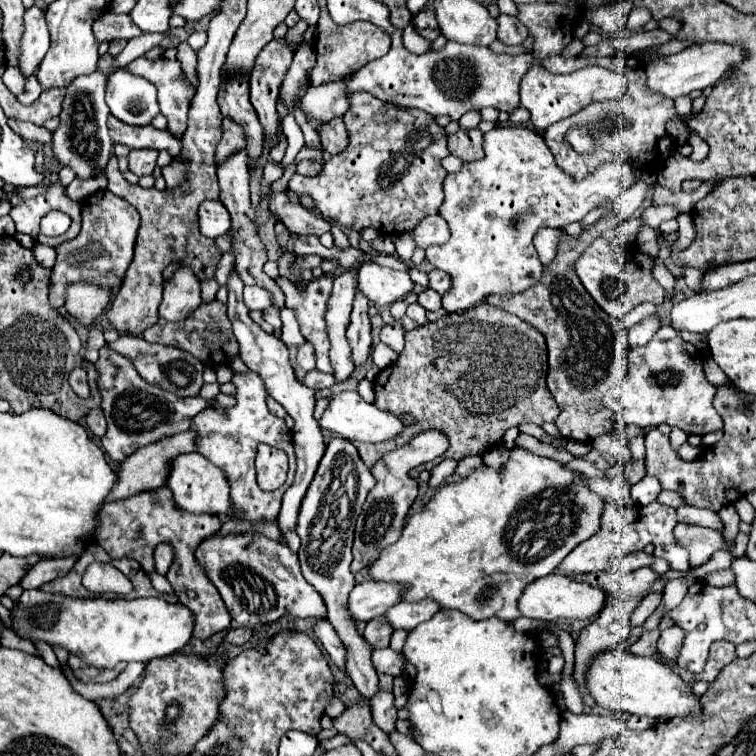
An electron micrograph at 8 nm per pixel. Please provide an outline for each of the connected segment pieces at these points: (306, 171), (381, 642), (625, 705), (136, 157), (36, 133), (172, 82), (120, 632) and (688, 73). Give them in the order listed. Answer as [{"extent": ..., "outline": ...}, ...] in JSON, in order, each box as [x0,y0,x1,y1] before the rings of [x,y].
[{"extent":[297,160,321,176],"outline":[[[303,160],[297,164],[297,174],[305,176],[316,176],[321,172],[321,166],[311,160]]]},{"extent":[363,618,393,650],"outline":[[[373,618],[367,622],[363,638],[367,640],[367,644],[371,644],[373,650],[377,648],[387,648],[389,646],[389,638],[391,638],[393,630],[389,628],[389,624],[383,618]]]},{"extent":[587,648,703,718],"outline":[[[625,648],[603,652],[593,660],[593,666],[587,674],[587,688],[597,704],[613,712],[651,718],[687,718],[703,712],[701,698],[693,694],[693,686],[683,682],[679,674],[655,658],[639,658]]]},{"extent":[129,150,159,176],"outline":[[[131,150],[129,170],[137,176],[151,174],[157,164],[157,156],[159,156],[159,152],[155,152],[155,150]]]},{"extent":[9,120,51,142],"outline":[[[9,120],[11,130],[17,132],[23,140],[27,142],[51,142],[51,132],[45,126],[35,126],[31,122],[17,122],[17,120]]]},{"extent":[125,58,193,140],"outline":[[[137,58],[125,66],[127,72],[133,72],[141,78],[147,78],[155,84],[159,92],[159,108],[161,114],[167,118],[167,130],[175,138],[181,140],[187,128],[187,110],[191,102],[193,90],[181,80],[181,64],[177,60],[143,60]]]},{"extent":[11,590,193,668],"outline":[[[23,590],[11,608],[13,632],[31,644],[45,642],[81,656],[89,666],[115,668],[119,662],[149,662],[181,650],[193,630],[187,606],[169,604],[163,598],[105,600],[73,598],[43,590]]]},{"extent":[645,44,745,100],"outline":[[[701,44],[701,46],[689,46],[679,54],[667,56],[667,58],[657,58],[645,64],[645,84],[651,92],[659,92],[661,96],[667,96],[671,100],[679,98],[679,96],[687,96],[695,90],[703,90],[707,86],[715,86],[717,80],[731,70],[737,62],[741,62],[745,56],[745,52],[737,46],[729,46],[729,44]]]}]

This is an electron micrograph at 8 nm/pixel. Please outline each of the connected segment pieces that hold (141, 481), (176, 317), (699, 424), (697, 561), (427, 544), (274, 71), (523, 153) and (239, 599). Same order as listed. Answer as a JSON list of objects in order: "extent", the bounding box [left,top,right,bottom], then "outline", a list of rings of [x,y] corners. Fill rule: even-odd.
[{"extent":[107,430,195,500],"outline":[[[187,430],[183,434],[175,434],[171,438],[165,438],[165,440],[159,440],[155,444],[145,446],[145,448],[139,448],[125,462],[121,462],[121,468],[117,472],[119,478],[117,478],[111,494],[107,496],[107,500],[127,498],[127,496],[133,496],[137,492],[153,490],[153,488],[163,486],[165,484],[165,478],[167,478],[167,466],[169,466],[171,458],[175,458],[175,456],[179,456],[183,452],[195,452],[195,432],[191,432],[191,430]]]},{"extent":[159,266,203,322],"outline":[[[181,266],[169,280],[163,282],[163,302],[159,306],[159,318],[167,322],[185,320],[201,304],[203,300],[199,278],[189,266]]]},{"extent":[603,326,723,434],"outline":[[[661,326],[649,344],[631,348],[629,374],[615,382],[603,396],[603,406],[613,410],[625,424],[637,424],[643,430],[669,424],[687,434],[707,434],[723,428],[721,416],[713,408],[717,388],[703,374],[703,354],[693,344],[681,340],[671,326]]]},{"extent":[673,524,731,566],"outline":[[[677,524],[673,536],[679,546],[687,548],[691,566],[701,566],[711,558],[715,550],[729,550],[731,546],[731,542],[725,542],[717,530],[691,524]]]},{"extent":[367,448,601,622],"outline":[[[513,448],[503,470],[497,472],[483,466],[457,484],[441,486],[427,506],[407,520],[401,538],[367,566],[367,572],[377,582],[401,584],[403,602],[419,602],[427,598],[439,602],[441,608],[459,610],[473,620],[499,616],[501,620],[515,622],[519,618],[517,600],[523,588],[533,580],[551,574],[577,544],[593,536],[599,530],[601,510],[601,498],[589,492],[575,472],[563,470],[555,460]],[[543,492],[549,492],[549,512],[535,506],[527,508],[527,504],[533,504]]]},{"extent":[249,38,295,144],"outline":[[[285,38],[271,40],[257,56],[255,66],[249,74],[249,88],[251,88],[251,104],[263,124],[267,136],[271,136],[271,144],[277,142],[277,94],[279,84],[291,66],[295,48],[287,44]]]},{"extent":[425,126,641,312],"outline":[[[495,126],[485,134],[485,158],[477,162],[465,162],[463,168],[455,174],[447,174],[443,182],[445,200],[439,208],[439,214],[447,220],[451,228],[451,238],[443,245],[433,245],[425,250],[426,260],[435,268],[447,272],[453,280],[453,286],[447,296],[443,296],[443,308],[447,312],[469,310],[475,304],[481,304],[491,294],[519,294],[539,282],[543,266],[539,262],[533,238],[539,228],[565,228],[571,222],[583,220],[587,212],[601,206],[603,202],[613,202],[619,194],[635,180],[641,172],[627,162],[609,162],[597,168],[583,182],[575,182],[569,174],[557,168],[551,150],[545,144],[545,138],[527,128],[527,126]]]},{"extent":[195,534,327,628],"outline":[[[229,534],[225,538],[215,538],[205,542],[205,546],[199,546],[195,560],[199,566],[203,566],[207,578],[219,590],[231,618],[239,626],[257,628],[275,622],[285,616],[287,608],[289,614],[299,618],[327,614],[323,598],[303,578],[297,554],[293,554],[283,542],[275,542],[265,536]]]}]

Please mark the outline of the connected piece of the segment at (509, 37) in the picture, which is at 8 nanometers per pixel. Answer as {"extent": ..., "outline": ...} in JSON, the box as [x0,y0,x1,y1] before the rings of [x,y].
{"extent":[497,14,527,44],"outline":[[[499,14],[497,18],[499,30],[497,30],[497,38],[503,44],[523,44],[527,34],[527,28],[515,18],[515,16],[507,16],[507,14]]]}

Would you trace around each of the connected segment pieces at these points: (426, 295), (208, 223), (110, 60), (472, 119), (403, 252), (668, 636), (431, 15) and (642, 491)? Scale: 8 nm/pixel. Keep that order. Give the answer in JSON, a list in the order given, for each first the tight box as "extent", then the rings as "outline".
[{"extent":[417,288,441,312],"outline":[[[427,288],[427,290],[423,290],[423,292],[419,294],[419,300],[417,300],[417,302],[419,302],[425,310],[435,312],[435,310],[441,308],[441,294],[435,292],[435,290],[431,290],[431,288]]]},{"extent":[199,200,231,238],"outline":[[[207,200],[199,206],[199,228],[207,238],[217,238],[231,228],[231,216],[219,200]]]},{"extent":[97,52,121,76],"outline":[[[107,52],[107,54],[103,54],[103,56],[99,58],[99,66],[97,66],[97,70],[105,72],[107,76],[111,76],[115,70],[121,70],[121,68],[113,68],[113,64],[115,64],[115,56]]]},{"extent":[459,112,481,130],"outline":[[[467,112],[467,114],[459,120],[459,128],[463,128],[463,130],[473,130],[473,128],[477,128],[479,122],[481,122],[481,114],[479,114],[479,112]]]},{"extent":[395,232,417,264],"outline":[[[403,232],[403,234],[395,236],[395,248],[397,248],[397,254],[401,256],[401,260],[407,262],[407,264],[411,264],[411,256],[413,256],[413,252],[415,252],[417,246],[415,246],[415,242],[413,242],[413,238],[411,238],[409,232]]]},{"extent":[657,626,683,660],"outline":[[[671,626],[661,632],[661,638],[657,642],[657,656],[663,660],[677,660],[681,644],[683,644],[683,630]]]},{"extent":[413,8,437,30],"outline":[[[423,8],[413,16],[413,24],[421,30],[421,28],[437,28],[437,20],[435,20],[435,12],[431,8]]]},{"extent":[631,476,661,508],"outline":[[[645,476],[641,482],[631,486],[631,500],[635,506],[643,508],[643,504],[655,502],[659,492],[661,492],[661,484],[653,476]]]}]

